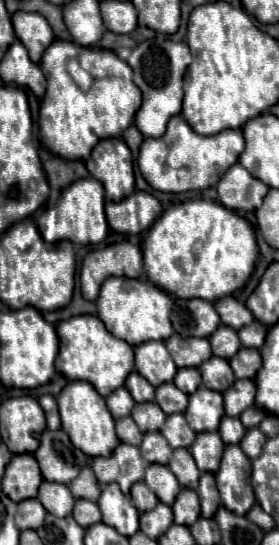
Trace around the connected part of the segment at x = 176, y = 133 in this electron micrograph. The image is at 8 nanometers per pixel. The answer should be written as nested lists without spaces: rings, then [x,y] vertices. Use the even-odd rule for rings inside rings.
[[[175,115],[167,123],[167,131],[163,137],[147,137],[139,149],[139,171],[145,181],[165,193],[183,193],[193,189],[207,189],[221,179],[221,175],[239,159],[245,147],[243,135],[239,129],[225,129],[217,135],[197,135],[181,115]]]

